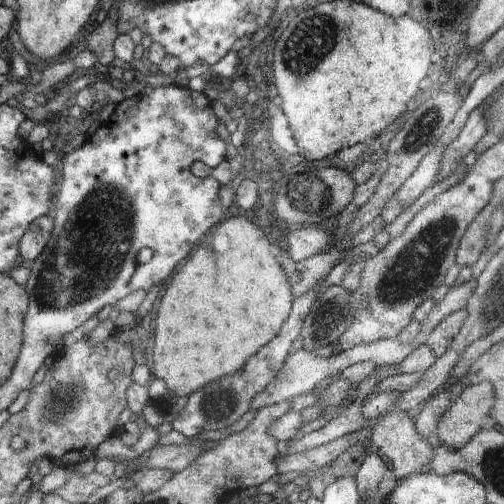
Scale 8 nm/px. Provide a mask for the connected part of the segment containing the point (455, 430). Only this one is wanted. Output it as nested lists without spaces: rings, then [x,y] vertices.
[[[490,381],[477,382],[452,401],[439,418],[434,431],[440,443],[462,448],[480,430],[495,401],[495,390]]]

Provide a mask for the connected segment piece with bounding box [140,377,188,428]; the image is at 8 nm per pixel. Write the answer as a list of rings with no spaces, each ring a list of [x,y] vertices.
[[[156,377],[149,386],[148,400],[140,415],[154,428],[160,424],[172,424],[184,410],[187,398],[174,394],[162,379]]]

